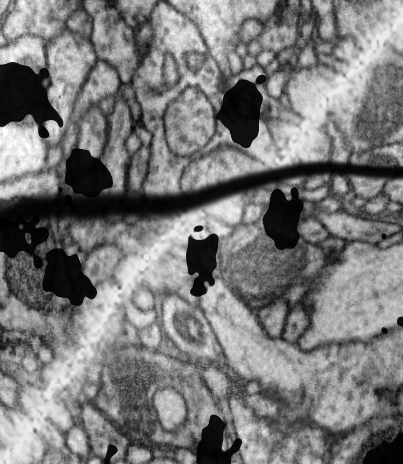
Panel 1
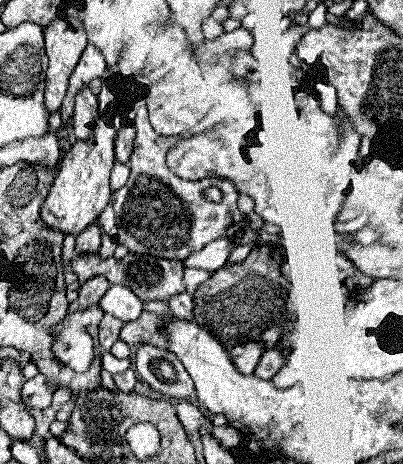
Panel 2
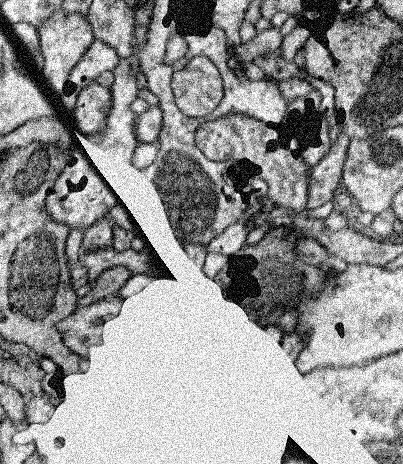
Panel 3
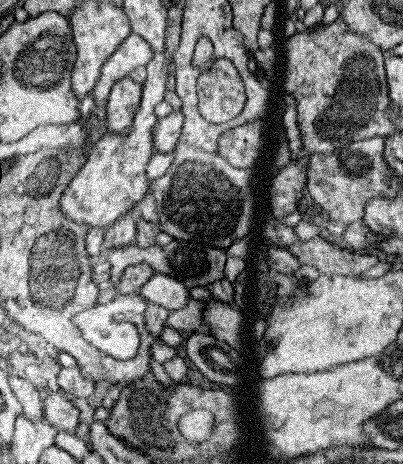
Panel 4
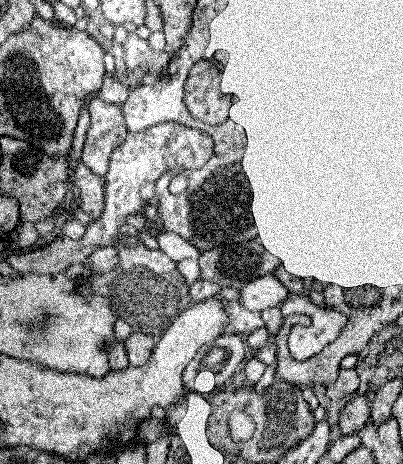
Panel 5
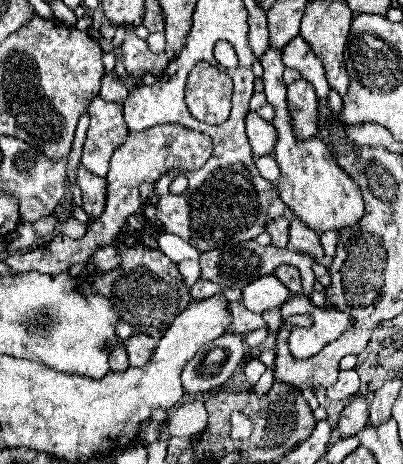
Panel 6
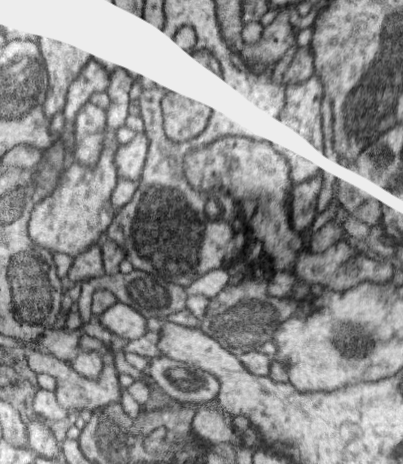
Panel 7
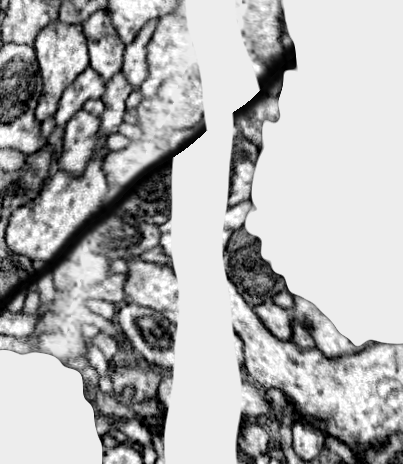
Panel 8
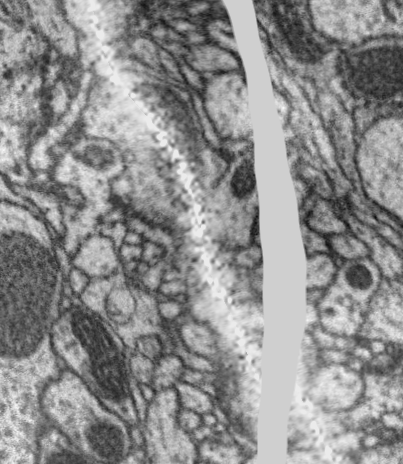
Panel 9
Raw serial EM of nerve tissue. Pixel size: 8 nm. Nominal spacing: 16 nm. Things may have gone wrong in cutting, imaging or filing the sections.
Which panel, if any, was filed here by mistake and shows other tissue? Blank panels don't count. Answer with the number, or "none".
9

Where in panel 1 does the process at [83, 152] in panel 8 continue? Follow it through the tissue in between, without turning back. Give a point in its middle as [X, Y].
[93, 131]

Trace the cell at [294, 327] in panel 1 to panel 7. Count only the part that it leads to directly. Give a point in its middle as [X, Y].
[279, 372]

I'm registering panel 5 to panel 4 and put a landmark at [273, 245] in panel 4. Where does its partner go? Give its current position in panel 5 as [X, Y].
[108, 244]

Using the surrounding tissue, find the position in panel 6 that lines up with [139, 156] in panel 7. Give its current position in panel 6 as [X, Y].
[253, 134]

